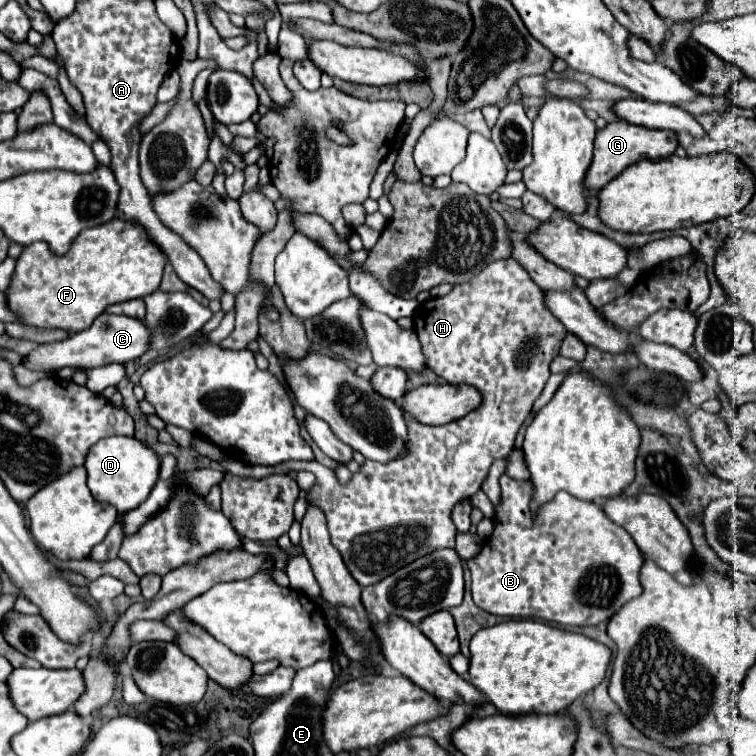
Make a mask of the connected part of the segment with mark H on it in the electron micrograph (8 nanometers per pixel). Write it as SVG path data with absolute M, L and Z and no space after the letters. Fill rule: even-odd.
M506 258L488 264L474 280L456 284L454 290L442 298L430 298L418 306L414 314L414 332L422 342L422 352L428 360L432 372L442 376L448 384L470 384L482 394L482 402L476 410L464 418L444 424L444 426L424 426L408 418L410 446L408 454L400 460L380 464L366 460L358 474L346 486L336 482L330 468L312 462L292 460L288 464L276 466L254 466L238 460L220 460L224 470L242 478L266 478L270 474L288 474L294 470L310 470L316 474L316 486L308 490L308 502L324 510L330 530L330 540L334 548L342 554L344 564L360 586L376 584L400 570L402 566L430 554L436 548L454 546L456 526L450 520L450 510L456 502L474 496L488 476L488 468L494 460L506 458L514 448L514 438L532 410L534 400L542 394L542 388L550 376L550 362L558 356L560 344L568 330L544 304L544 292L538 284L516 264L516 260Z

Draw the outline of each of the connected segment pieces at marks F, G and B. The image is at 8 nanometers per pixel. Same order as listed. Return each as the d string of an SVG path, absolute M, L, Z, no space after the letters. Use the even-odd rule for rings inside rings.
M114 218L96 228L86 228L64 256L56 256L44 242L26 246L18 258L16 272L12 276L8 304L12 310L20 314L24 324L80 332L86 330L92 324L92 320L96 320L96 316L100 316L106 310L106 306L126 302L132 298L144 298L156 292L162 282L162 272L166 262L168 258L164 256L160 246L152 242L152 238L146 234L146 228L142 228L142 224L134 220Z
M624 120L606 124L602 130L596 134L594 142L594 160L584 176L584 188L588 190L600 190L604 188L610 180L614 180L622 170L626 170L630 164L636 164L640 160L658 160L658 158L668 158L674 154L678 146L676 134L670 130L650 130L644 126L634 126Z
M502 474L500 488L500 504L494 506L492 518L494 530L482 550L466 560L472 572L472 596L476 606L496 616L536 616L564 626L590 626L612 618L628 600L642 594L638 572L644 556L640 556L632 536L614 524L598 504L576 500L568 496L568 492L558 492L540 512L532 514L532 484L528 484L528 480L514 480Z

